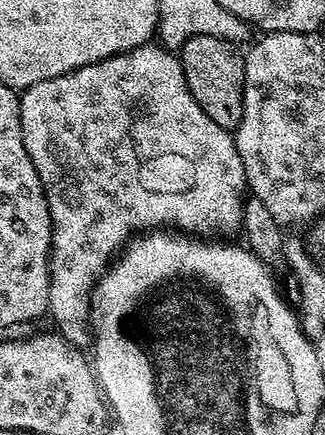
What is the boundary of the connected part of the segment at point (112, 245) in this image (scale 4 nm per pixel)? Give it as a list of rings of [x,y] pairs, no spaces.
[[[149,41],[138,48],[132,48],[120,55],[110,56],[96,64],[88,64],[82,68],[74,68],[62,77],[50,77],[46,81],[38,81],[34,85],[23,88],[18,95],[20,103],[20,121],[22,141],[25,142],[26,153],[30,155],[42,181],[44,196],[50,209],[52,222],[52,251],[48,254],[48,276],[50,277],[50,297],[48,309],[50,320],[55,330],[66,341],[76,347],[87,348],[92,342],[92,291],[100,276],[108,270],[118,252],[137,233],[149,229],[179,229],[196,237],[232,237],[241,230],[240,218],[244,212],[246,198],[246,180],[242,157],[236,148],[233,132],[222,129],[222,125],[214,125],[206,113],[202,113],[202,105],[194,101],[194,93],[186,85],[184,70],[180,64],[179,54],[173,53],[163,45]]]

